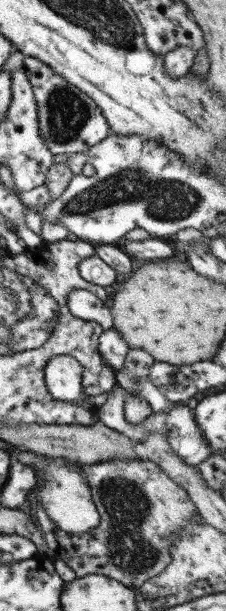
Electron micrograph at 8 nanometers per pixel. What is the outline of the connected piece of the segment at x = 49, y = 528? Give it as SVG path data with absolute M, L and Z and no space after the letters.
M149 460L108 461L79 465L79 469L90 488L100 523L80 535L64 533L48 519L36 497L36 521L46 547L73 571L76 578L105 575L136 591L142 582L158 575L168 565L170 537L178 537L188 521L196 517L194 504L182 486L170 480L164 470Z

